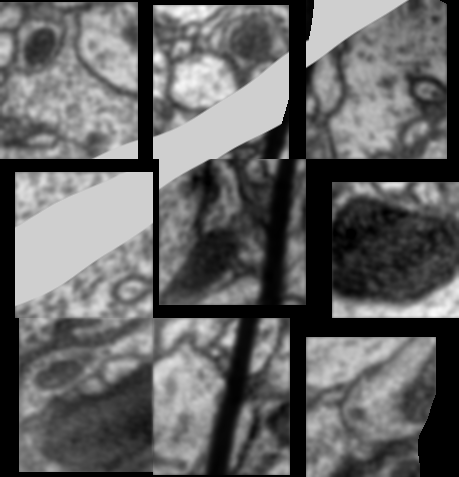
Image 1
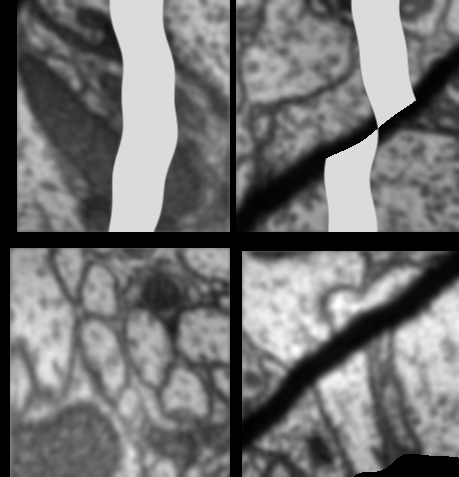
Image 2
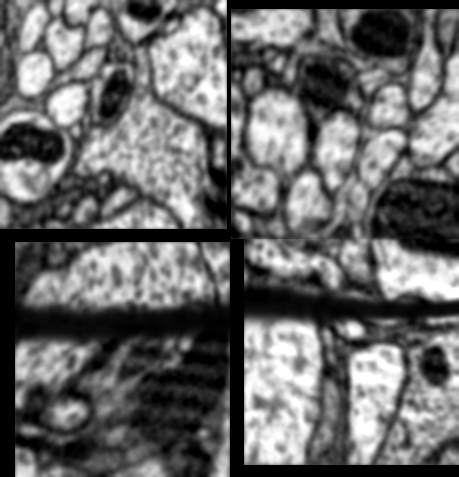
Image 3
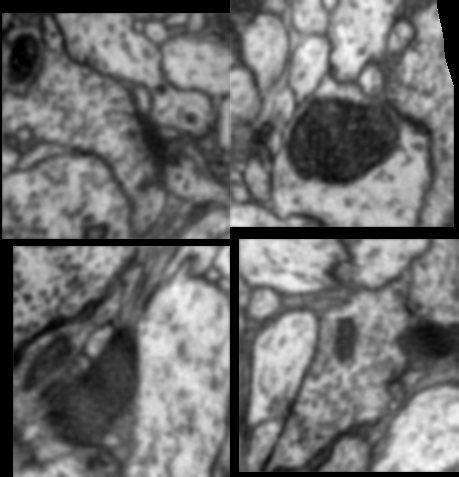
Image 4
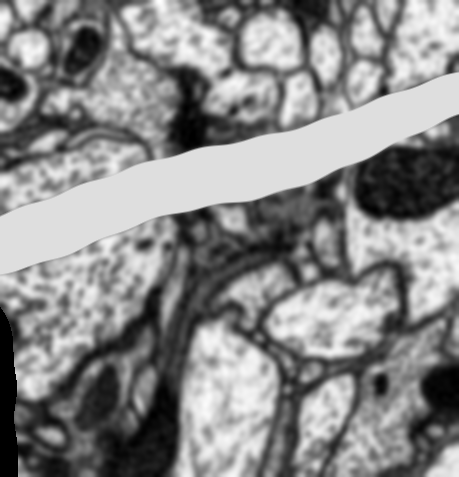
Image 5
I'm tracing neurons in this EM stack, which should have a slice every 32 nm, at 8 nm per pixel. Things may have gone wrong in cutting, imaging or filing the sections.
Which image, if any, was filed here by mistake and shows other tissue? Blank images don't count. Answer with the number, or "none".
none

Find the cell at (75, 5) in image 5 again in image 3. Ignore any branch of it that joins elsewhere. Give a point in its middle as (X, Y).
(89, 64)

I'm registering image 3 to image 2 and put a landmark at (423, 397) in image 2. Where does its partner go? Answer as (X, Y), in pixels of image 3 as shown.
(299, 397)

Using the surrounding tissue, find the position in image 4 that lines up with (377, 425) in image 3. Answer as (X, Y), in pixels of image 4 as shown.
(272, 426)

